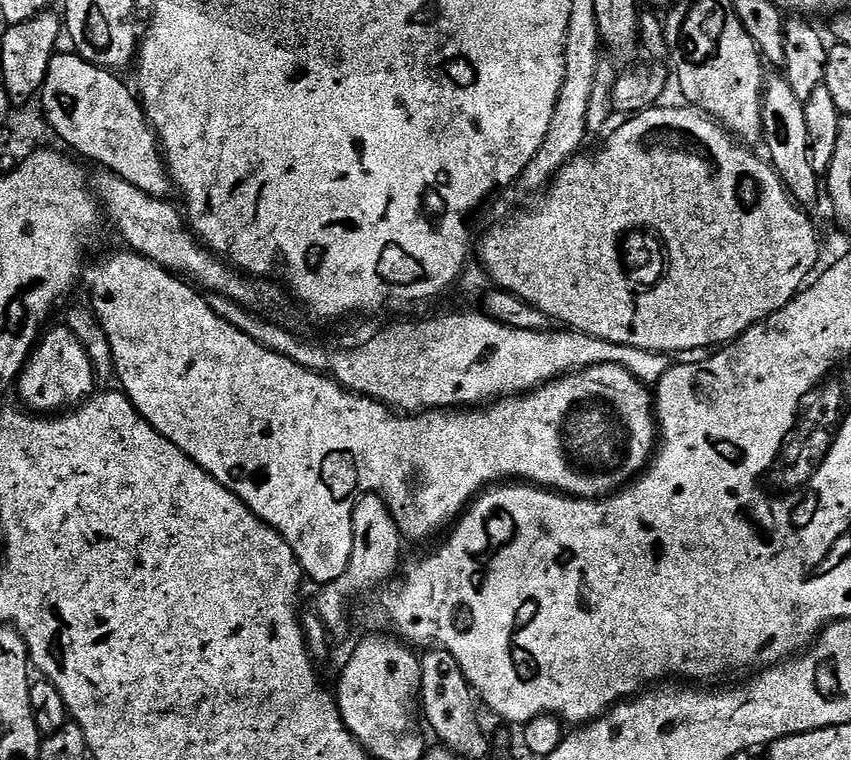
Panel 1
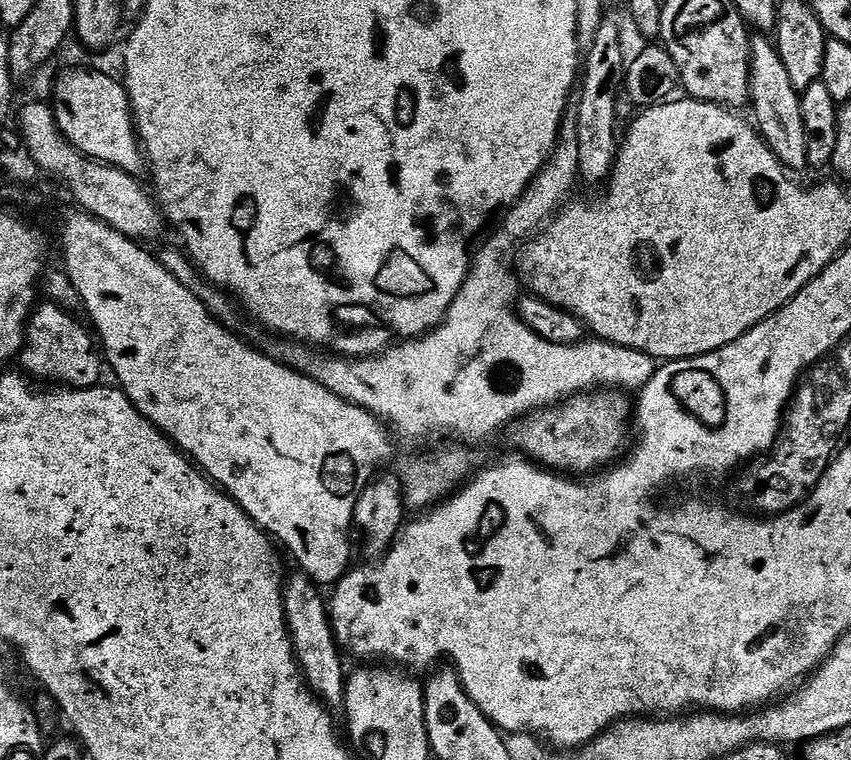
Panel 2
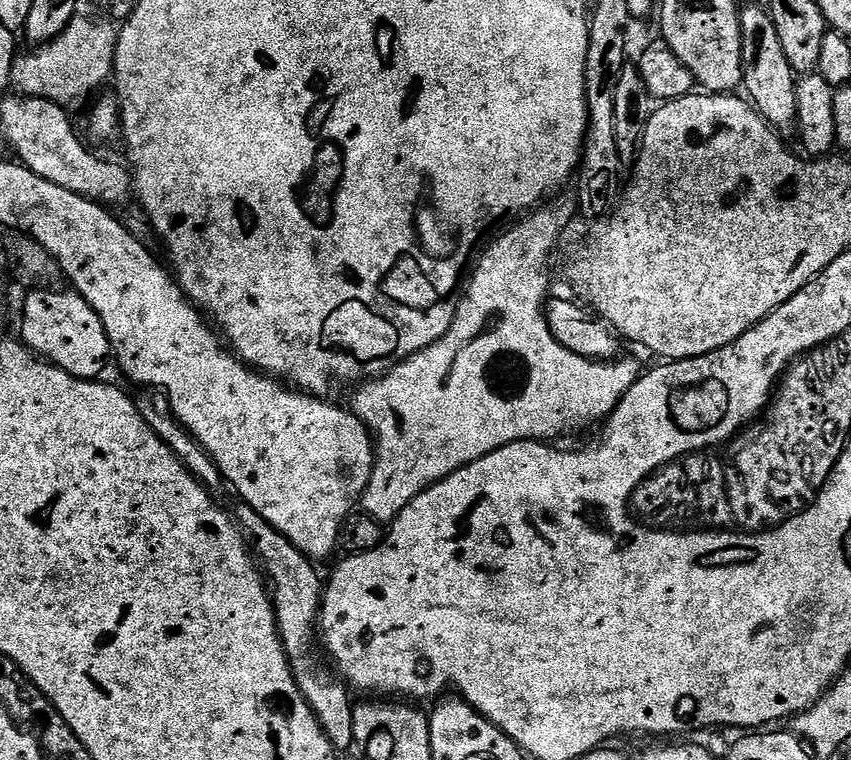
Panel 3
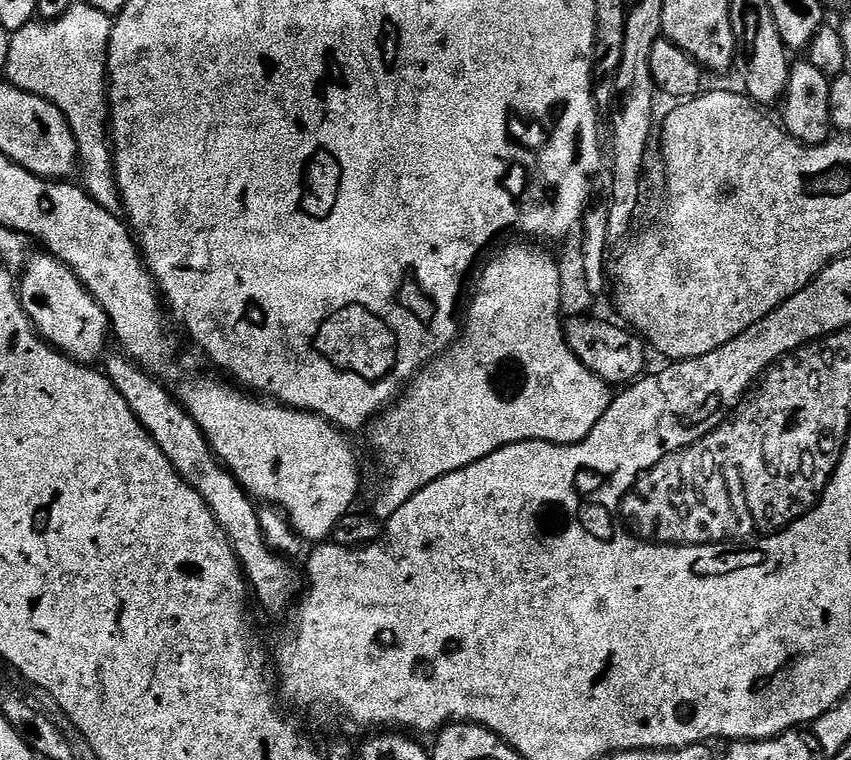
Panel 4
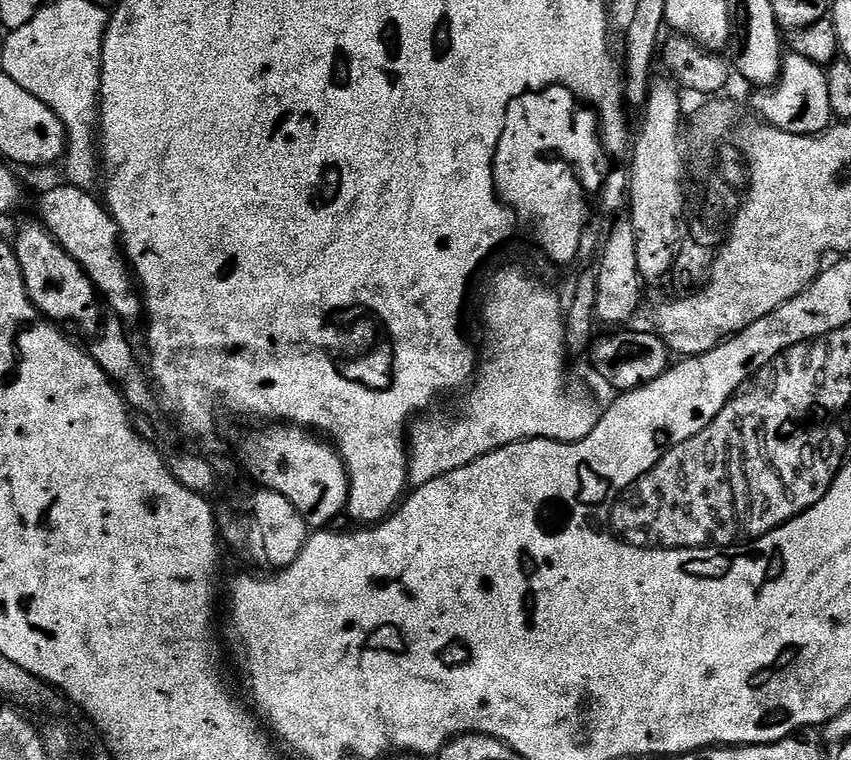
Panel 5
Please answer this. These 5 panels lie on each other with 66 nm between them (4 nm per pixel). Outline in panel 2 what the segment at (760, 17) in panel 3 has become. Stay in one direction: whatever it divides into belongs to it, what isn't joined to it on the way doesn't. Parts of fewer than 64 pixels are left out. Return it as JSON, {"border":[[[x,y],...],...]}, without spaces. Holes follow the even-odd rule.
{"border":[[[753,35],[749,39],[748,45],[750,46],[748,95],[756,131],[768,143],[772,153],[780,159],[785,168],[793,173],[805,171],[808,168],[808,143],[806,142],[806,126],[800,105],[801,93],[794,90],[776,45],[767,35]]]}

